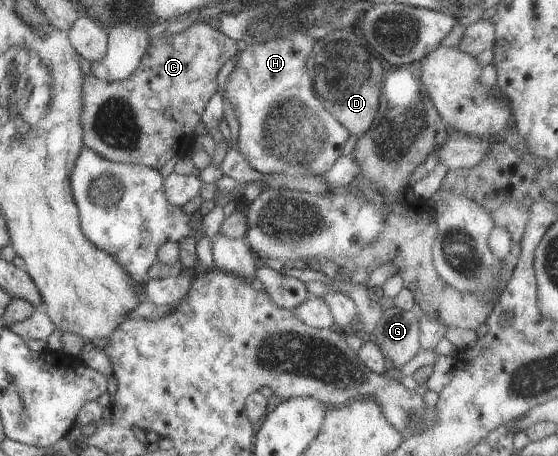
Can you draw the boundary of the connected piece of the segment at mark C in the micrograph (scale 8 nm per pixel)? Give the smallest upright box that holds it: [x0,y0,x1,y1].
[81,22,238,169]

